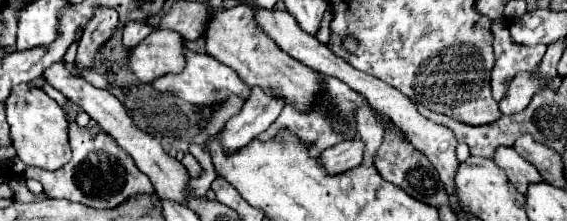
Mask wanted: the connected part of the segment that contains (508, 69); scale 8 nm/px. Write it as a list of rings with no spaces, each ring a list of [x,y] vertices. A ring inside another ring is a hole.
[[[499,19],[493,23],[493,47],[495,47],[495,67],[491,77],[493,87],[493,99],[501,101],[507,95],[507,87],[511,79],[517,73],[535,73],[539,69],[539,63],[545,53],[545,45],[533,45],[533,47],[521,47],[511,45],[509,27],[505,19]]]

